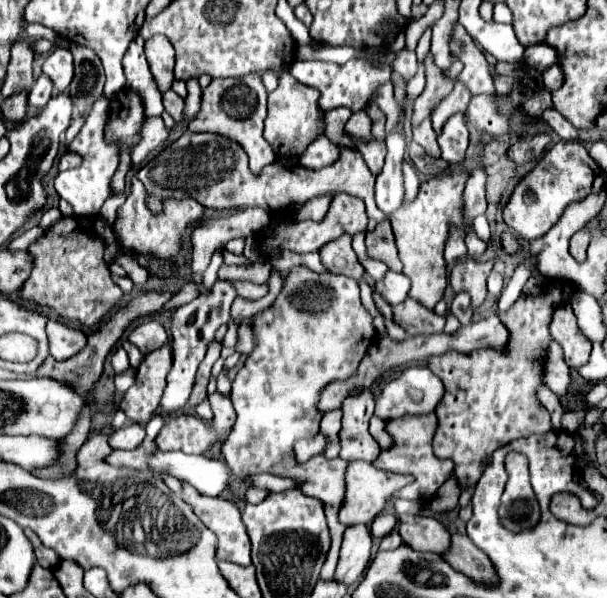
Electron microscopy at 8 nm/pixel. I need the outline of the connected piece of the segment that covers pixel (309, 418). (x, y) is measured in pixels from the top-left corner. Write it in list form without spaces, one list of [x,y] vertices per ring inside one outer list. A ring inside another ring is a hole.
[[[295,266],[287,272],[287,278],[283,282],[283,288],[275,302],[265,308],[263,312],[255,314],[253,322],[253,336],[255,336],[255,350],[247,356],[245,364],[237,372],[231,388],[231,402],[237,412],[237,422],[227,438],[227,442],[221,446],[221,452],[225,456],[227,465],[237,478],[246,478],[253,474],[273,474],[273,476],[283,476],[291,478],[297,490],[309,496],[317,496],[323,506],[325,506],[325,516],[329,522],[331,530],[331,550],[327,554],[327,560],[321,570],[323,580],[331,580],[335,574],[337,558],[339,558],[339,546],[341,546],[341,536],[347,526],[339,524],[337,512],[339,504],[345,494],[345,460],[329,460],[325,454],[317,454],[309,458],[309,462],[293,462],[293,442],[301,438],[311,438],[319,430],[321,422],[321,410],[317,410],[319,394],[321,390],[335,380],[349,380],[353,374],[357,374],[357,366],[361,364],[361,358],[365,358],[365,350],[369,350],[369,342],[377,338],[377,328],[373,324],[373,316],[369,310],[361,304],[359,298],[359,284],[353,278],[345,278],[341,274],[317,274],[311,272],[309,268]]]

